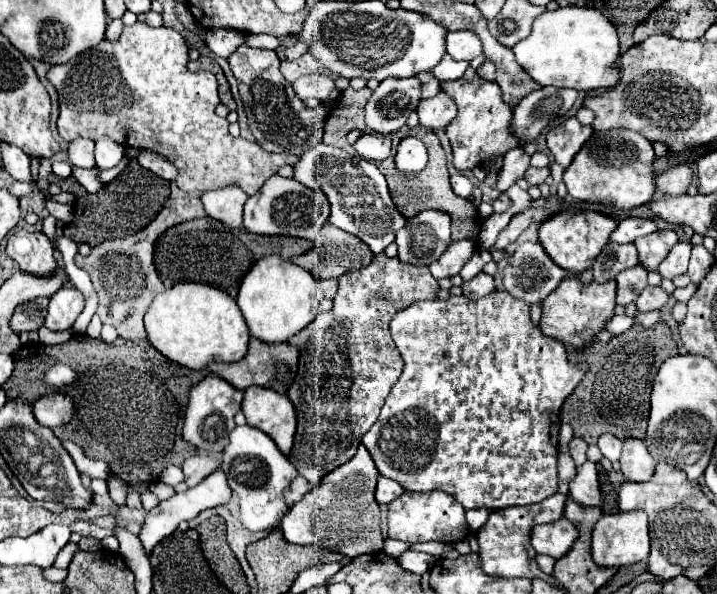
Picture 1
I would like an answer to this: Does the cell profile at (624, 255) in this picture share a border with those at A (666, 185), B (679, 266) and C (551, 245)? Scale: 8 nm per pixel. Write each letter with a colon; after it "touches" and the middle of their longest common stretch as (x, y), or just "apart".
A: apart
B: apart
C: touches (599, 253)

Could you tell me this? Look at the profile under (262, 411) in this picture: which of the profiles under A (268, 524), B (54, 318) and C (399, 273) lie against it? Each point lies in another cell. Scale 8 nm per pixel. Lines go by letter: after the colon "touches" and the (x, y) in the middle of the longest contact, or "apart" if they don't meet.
A: touches (269, 436)
B: apart
C: touches (296, 421)

